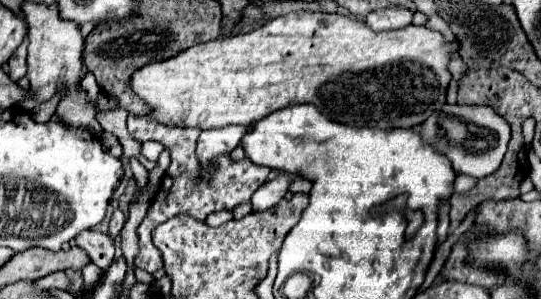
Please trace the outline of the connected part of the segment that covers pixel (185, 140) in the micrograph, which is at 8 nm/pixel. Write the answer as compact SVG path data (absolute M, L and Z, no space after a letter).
M139 115L127 117L127 129L129 133L137 139L137 141L159 141L161 145L165 145L167 149L171 149L171 165L165 171L165 177L159 185L157 195L153 197L153 203L149 207L147 217L143 219L143 223L137 227L137 237L139 237L139 253L135 257L135 267L145 269L147 273L155 273L157 269L161 269L161 253L157 251L155 245L151 245L151 231L155 225L185 213L189 217L195 217L199 221L205 221L205 217L213 211L221 211L221 209L233 209L245 201L251 199L251 195L265 183L267 175L271 173L269 167L261 167L255 165L253 161L249 161L247 157L241 161L233 161L229 155L221 155L217 157L215 169L213 173L201 173L199 169L199 159L195 155L195 143L197 137L201 133L201 129L183 129L183 127L175 127L175 125L163 125L159 121L155 121L149 115Z

